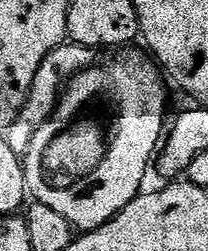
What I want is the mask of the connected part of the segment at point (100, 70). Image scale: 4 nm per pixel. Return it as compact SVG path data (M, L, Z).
M133 50L118 51L116 54L110 55L113 56L110 60L103 62L101 60L96 66L87 67L73 77L64 89L53 116L34 134L30 148L23 157L25 187L28 195L36 203L51 206L51 210L63 214L63 218L67 218L73 224L74 229L80 230L82 233L92 232L93 229L106 224L111 218L115 218L142 191L143 185L141 183L144 182L145 175L149 172L149 163L155 160L158 155L159 145L162 143L162 141L160 142L161 136L163 140L163 133L167 128L167 120L165 124L165 107L169 104L169 96L165 93L166 77L163 75L162 69L144 51L141 51L142 53L129 51Z

